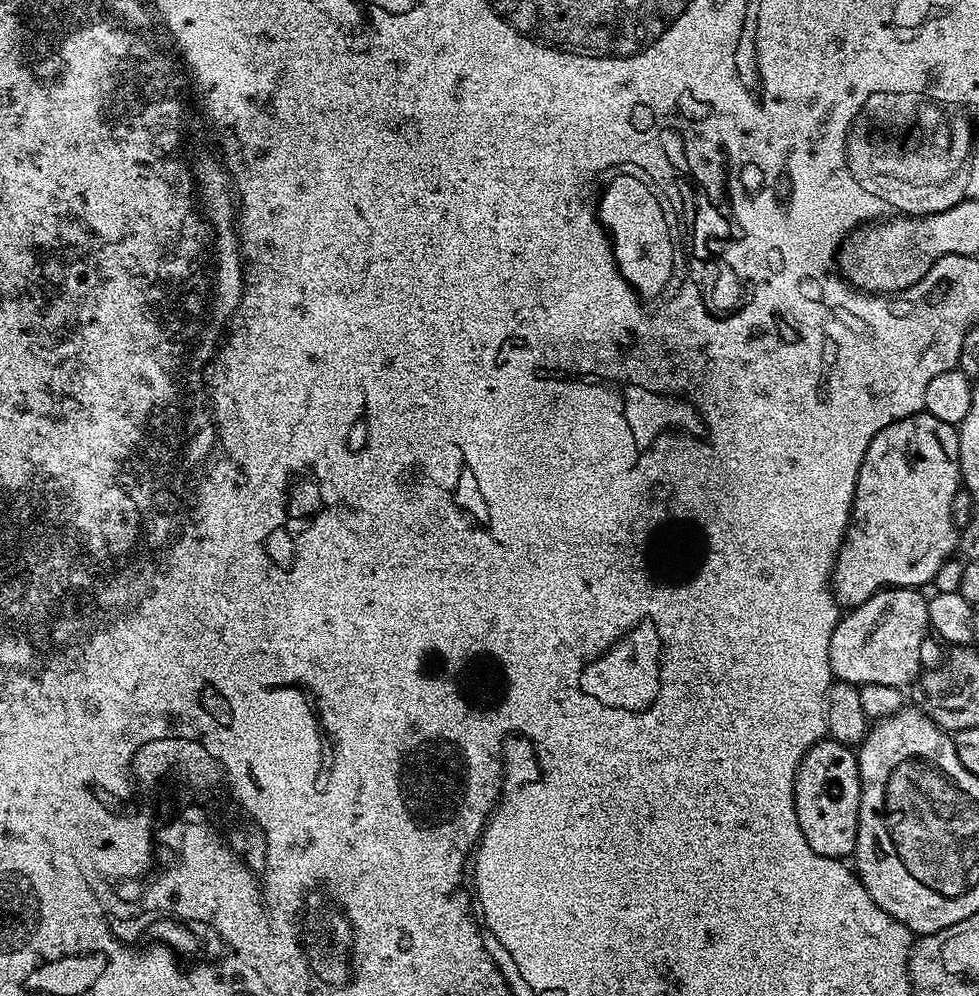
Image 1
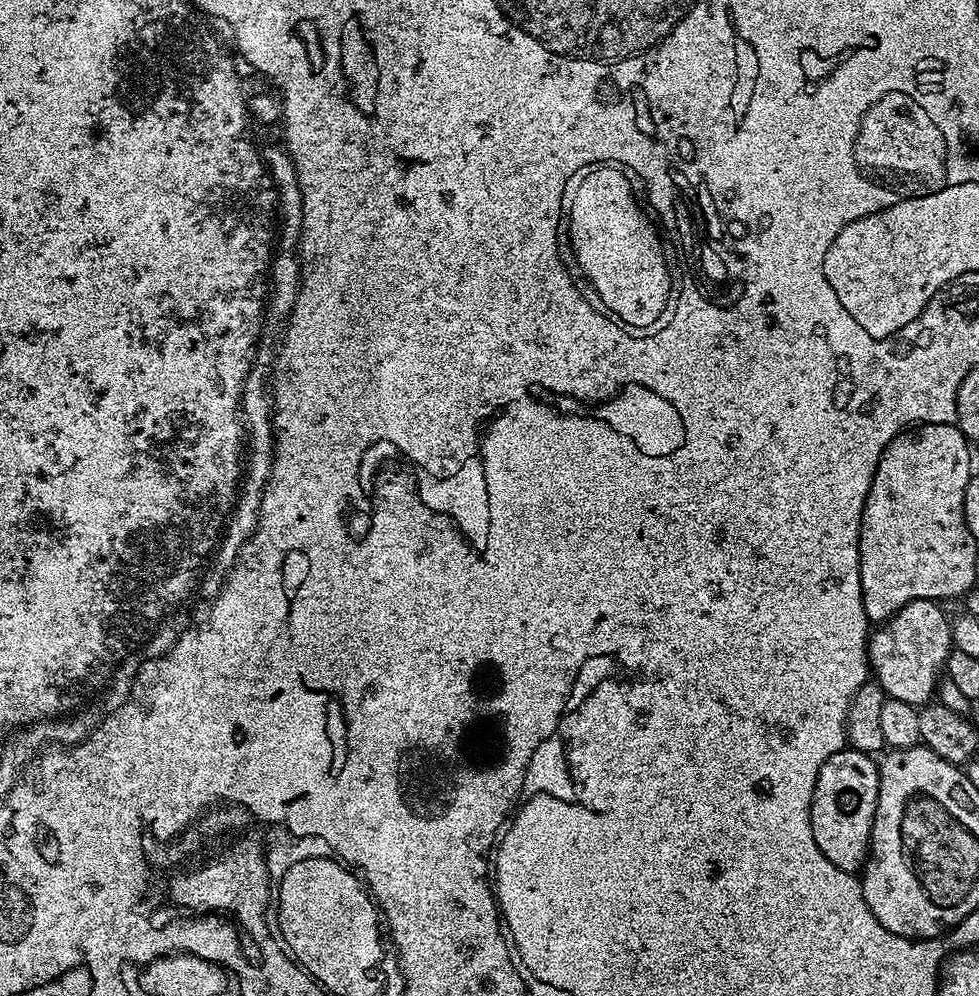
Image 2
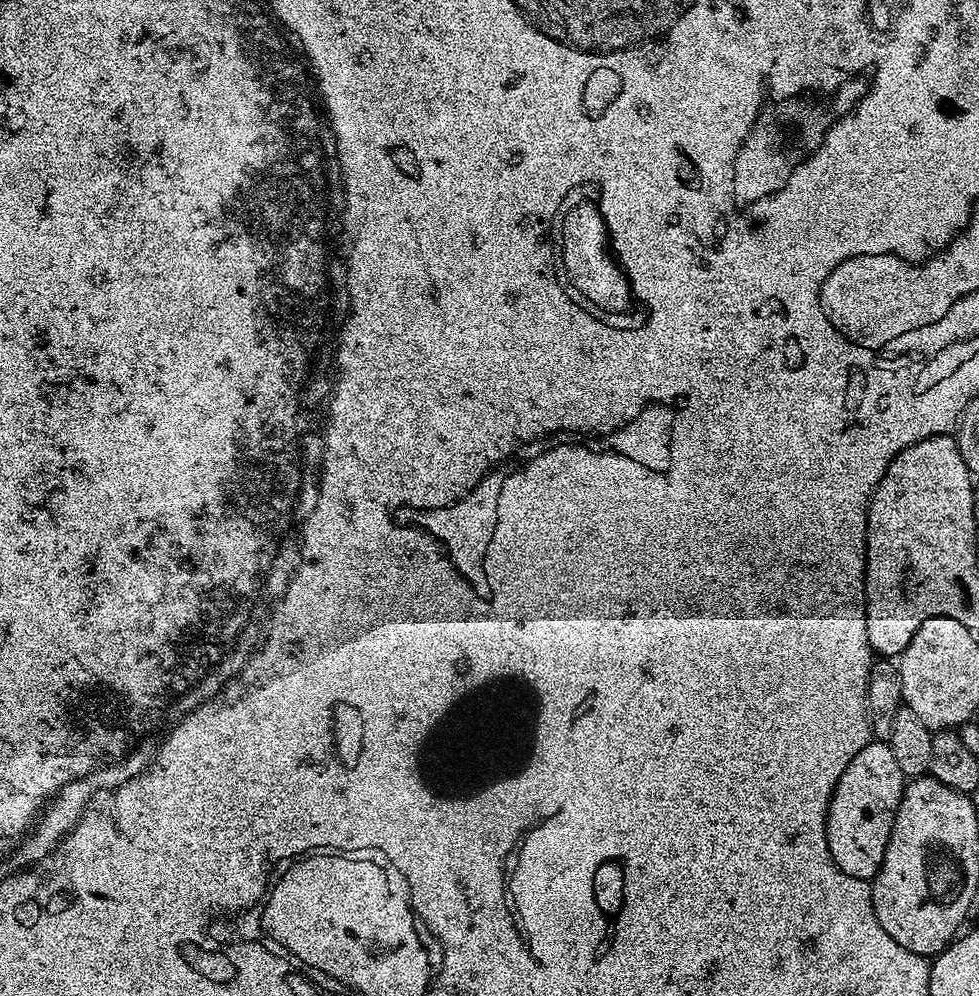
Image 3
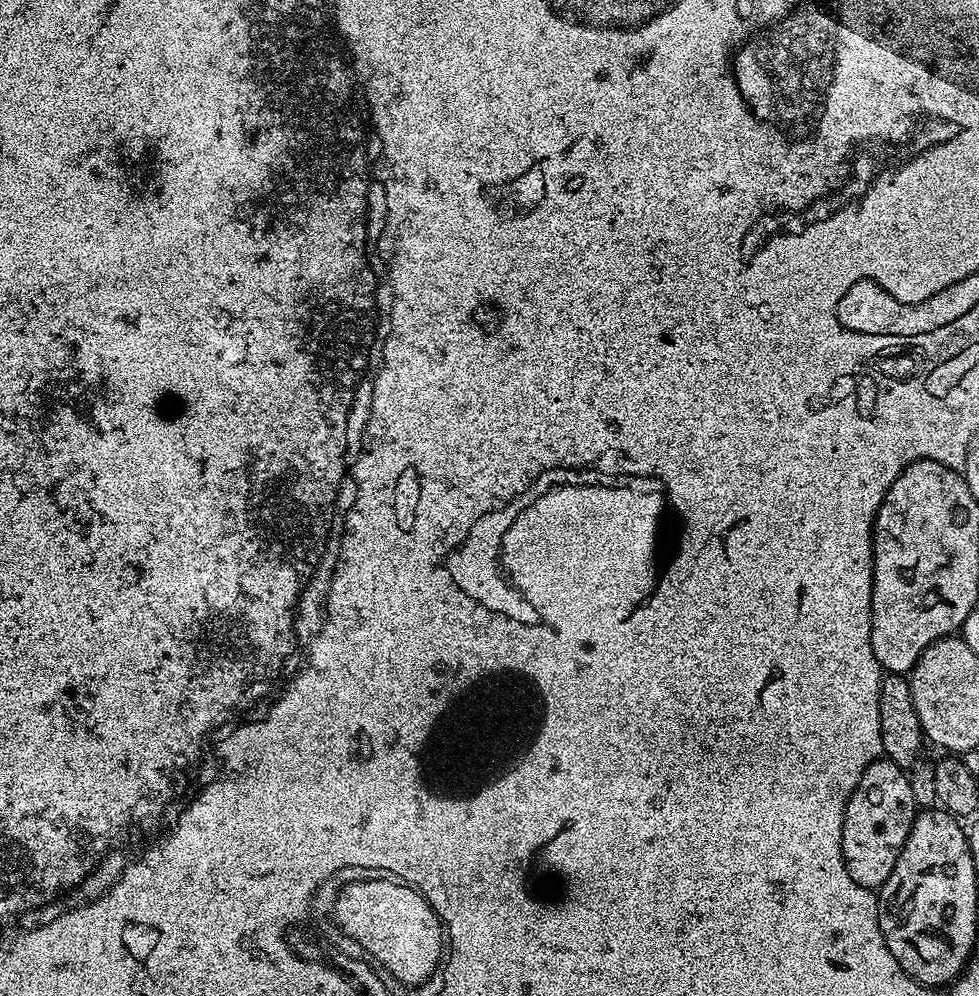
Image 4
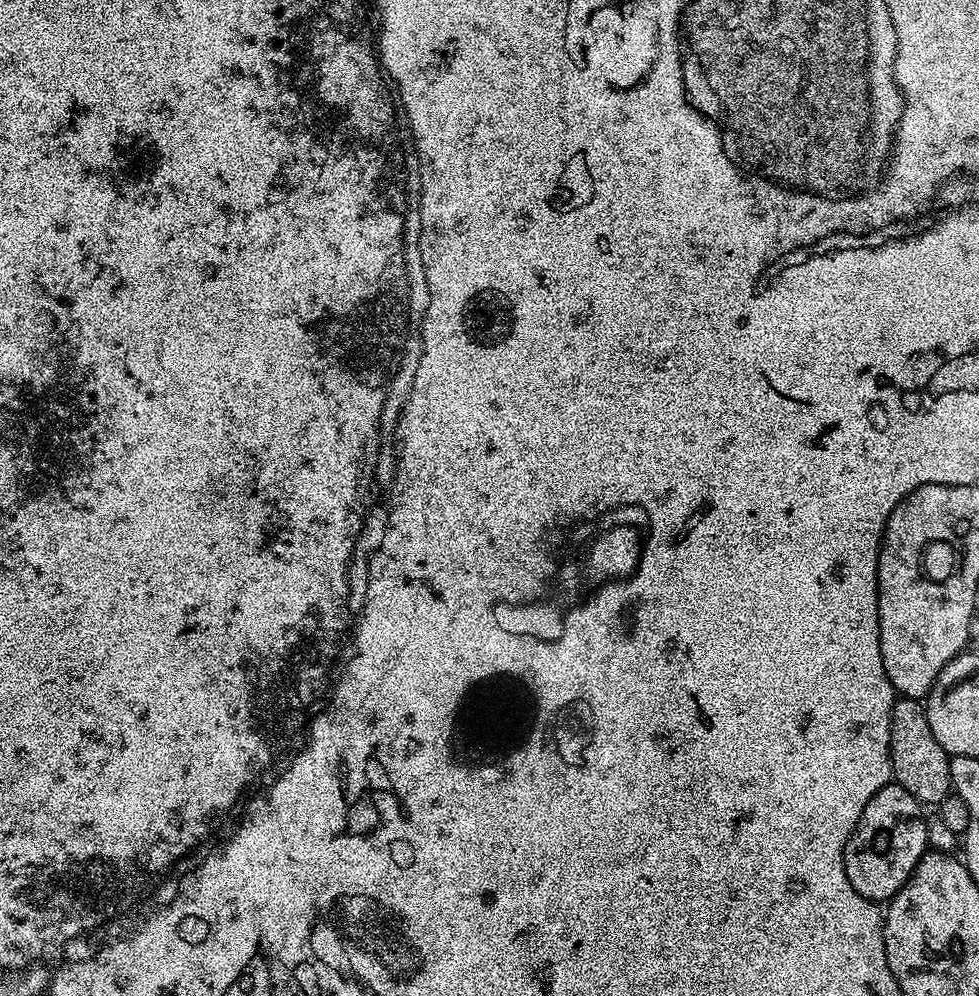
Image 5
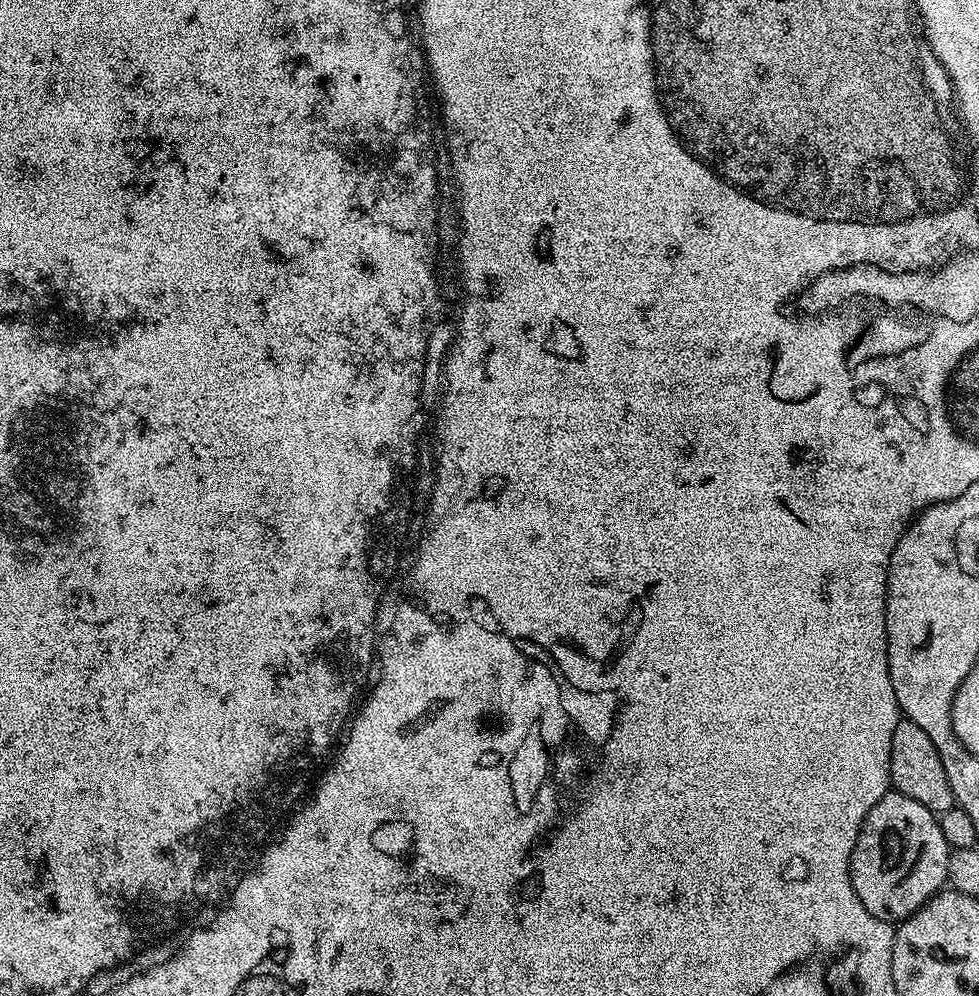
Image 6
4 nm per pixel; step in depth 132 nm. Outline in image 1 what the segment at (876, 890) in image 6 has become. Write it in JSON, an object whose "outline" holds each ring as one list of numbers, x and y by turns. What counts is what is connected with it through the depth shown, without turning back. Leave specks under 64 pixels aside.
{"outline":[[825,738,806,753,796,771,794,806,798,826,802,826,802,834,806,834,806,842,814,854,844,860,856,851,860,809,860,771,856,757,849,745]]}

